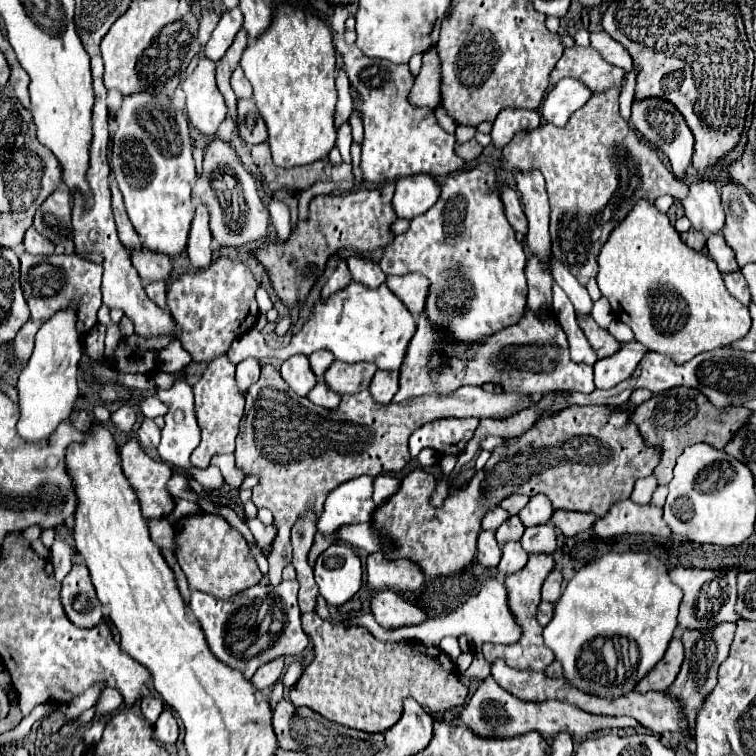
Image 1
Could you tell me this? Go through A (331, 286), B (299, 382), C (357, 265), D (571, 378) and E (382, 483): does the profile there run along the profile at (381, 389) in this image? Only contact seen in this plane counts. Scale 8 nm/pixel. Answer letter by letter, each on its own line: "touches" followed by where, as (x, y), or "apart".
A: apart
B: apart
C: apart
D: touches (398, 386)
E: apart

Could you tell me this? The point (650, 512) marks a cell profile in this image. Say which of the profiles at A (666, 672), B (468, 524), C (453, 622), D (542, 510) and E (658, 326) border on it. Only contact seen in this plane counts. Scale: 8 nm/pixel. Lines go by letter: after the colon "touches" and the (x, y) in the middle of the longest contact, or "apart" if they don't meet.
A: apart
B: touches (611, 504)
C: apart
D: apart
E: apart

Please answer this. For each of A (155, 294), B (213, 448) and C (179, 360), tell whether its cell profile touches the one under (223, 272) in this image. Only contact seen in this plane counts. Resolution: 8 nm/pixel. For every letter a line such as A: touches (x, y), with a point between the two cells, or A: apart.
A: touches (165, 298)
B: touches (216, 357)
C: touches (184, 348)

